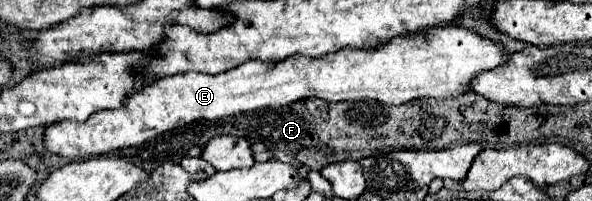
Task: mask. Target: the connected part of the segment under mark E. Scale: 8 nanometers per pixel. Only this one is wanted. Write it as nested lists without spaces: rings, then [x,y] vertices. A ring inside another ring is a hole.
[[[437,27],[429,29],[429,33],[419,33],[417,37],[393,37],[389,45],[381,45],[381,49],[339,49],[335,53],[327,53],[321,57],[305,57],[305,55],[291,55],[277,63],[265,63],[249,59],[243,65],[229,69],[219,75],[205,75],[205,73],[177,73],[169,77],[161,77],[155,81],[149,81],[141,93],[133,93],[133,97],[125,97],[123,105],[119,109],[103,109],[101,113],[93,113],[85,123],[77,121],[59,121],[45,127],[43,143],[49,153],[61,155],[65,159],[85,159],[89,155],[103,155],[117,149],[141,145],[143,141],[149,141],[157,137],[159,133],[183,127],[187,123],[199,121],[199,119],[221,119],[221,117],[233,117],[239,113],[259,111],[265,107],[283,107],[293,101],[319,97],[323,101],[363,101],[363,99],[375,99],[387,105],[403,105],[407,101],[419,99],[419,97],[455,97],[469,91],[471,79],[487,69],[495,69],[497,65],[505,63],[509,59],[509,53],[473,31],[459,29],[459,27]]]

